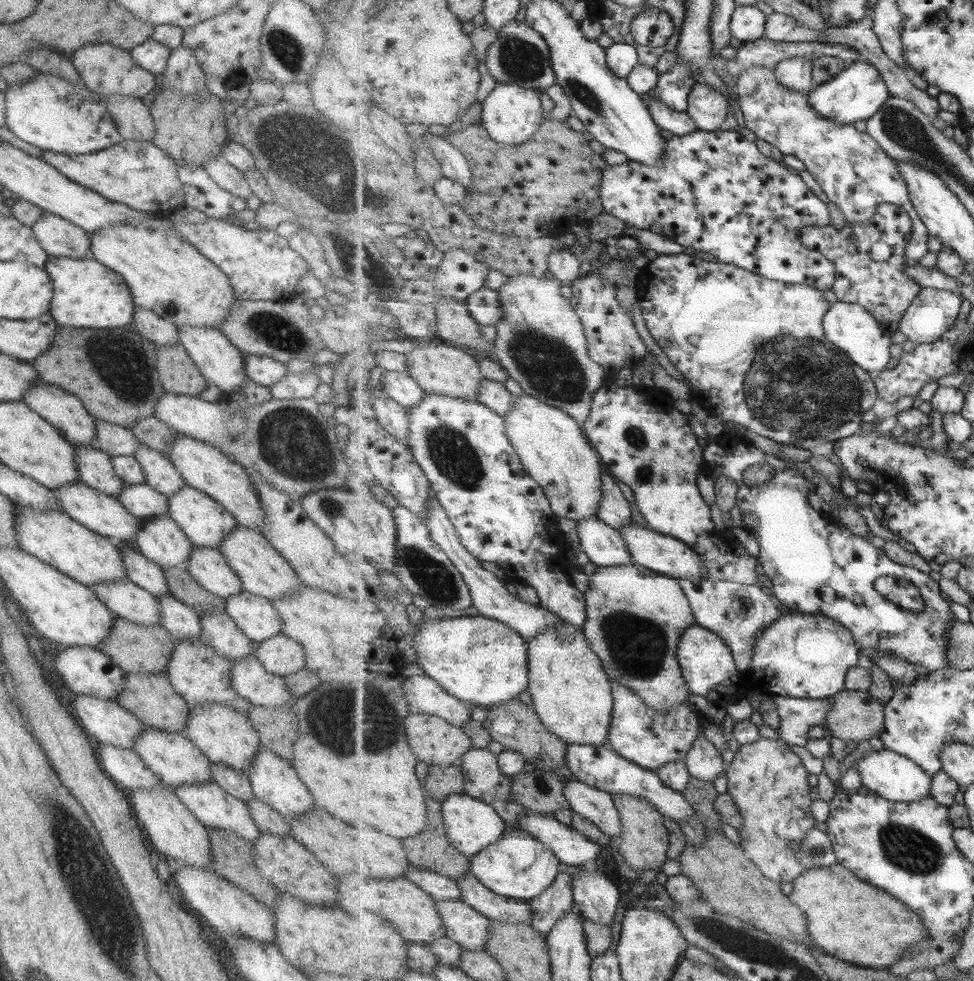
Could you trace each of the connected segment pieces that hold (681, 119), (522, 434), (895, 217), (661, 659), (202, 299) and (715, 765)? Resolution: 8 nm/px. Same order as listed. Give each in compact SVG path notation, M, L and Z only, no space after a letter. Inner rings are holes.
M658 98L648 102L652 118L665 130L669 130L674 136L685 136L691 132L699 130L699 126L683 112L672 110Z
M524 391L521 396L514 396L513 408L509 408L509 412L505 414L505 422L507 436L522 459L526 472L543 487L555 514L576 523L597 517L600 512L599 504L603 500L601 472L604 472L605 466L601 466L601 455L597 449L593 448L593 445L589 444L587 438L583 436L581 425L577 424L577 421L566 411L549 406Z
M883 201L872 219L851 223L839 230L835 226L809 226L799 231L801 242L822 252L834 262L838 276L832 292L837 300L860 304L890 332L897 332L907 309L919 296L922 286L907 273L907 244L913 234L914 222L901 206ZM851 238L855 241L851 241Z
M635 562L623 566L603 566L597 567L590 577L585 594L587 620L582 629L592 649L602 660L609 678L631 687L649 707L660 714L667 714L669 709L687 704L687 696L692 692L678 660L679 640L689 626L698 622L679 580Z
M166 214L165 217L157 217L157 220L145 220L139 224L105 226L89 234L89 256L123 278L135 305L151 310L157 317L176 326L209 326L218 329L223 318L228 316L231 302L236 299L233 287L223 271L173 230L172 217Z
M705 734L695 740L693 748L687 754L686 764L693 777L705 782L715 782L727 767L721 750Z

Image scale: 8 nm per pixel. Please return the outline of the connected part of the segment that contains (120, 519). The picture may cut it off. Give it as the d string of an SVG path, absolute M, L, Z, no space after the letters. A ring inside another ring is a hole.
M81 481L61 486L53 490L57 503L59 503L59 511L71 518L74 522L85 526L95 534L107 537L109 540L117 543L131 544L135 539L135 533L138 532L138 524L142 522L136 517L131 515L121 502L117 501L115 497L109 494L103 494L98 490L92 489Z

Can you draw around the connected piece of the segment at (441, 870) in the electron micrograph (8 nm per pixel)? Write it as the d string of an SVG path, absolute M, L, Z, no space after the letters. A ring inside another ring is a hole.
M429 798L427 806L426 828L417 837L403 840L409 860L423 870L431 870L452 879L469 874L471 858L451 845L442 814L442 802Z

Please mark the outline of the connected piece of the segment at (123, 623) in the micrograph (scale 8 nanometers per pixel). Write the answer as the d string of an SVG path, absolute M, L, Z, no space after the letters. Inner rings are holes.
M113 616L113 626L109 636L101 642L100 652L107 655L124 672L143 672L143 674L163 673L174 650L174 640L159 624L143 626L129 622L125 618Z

